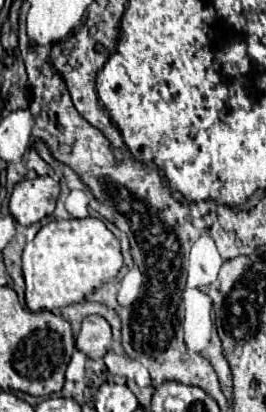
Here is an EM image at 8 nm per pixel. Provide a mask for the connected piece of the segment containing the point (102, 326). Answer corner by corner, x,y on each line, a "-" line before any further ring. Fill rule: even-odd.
101,315
85,317
77,335
77,349
89,359
103,359
111,345
111,327

